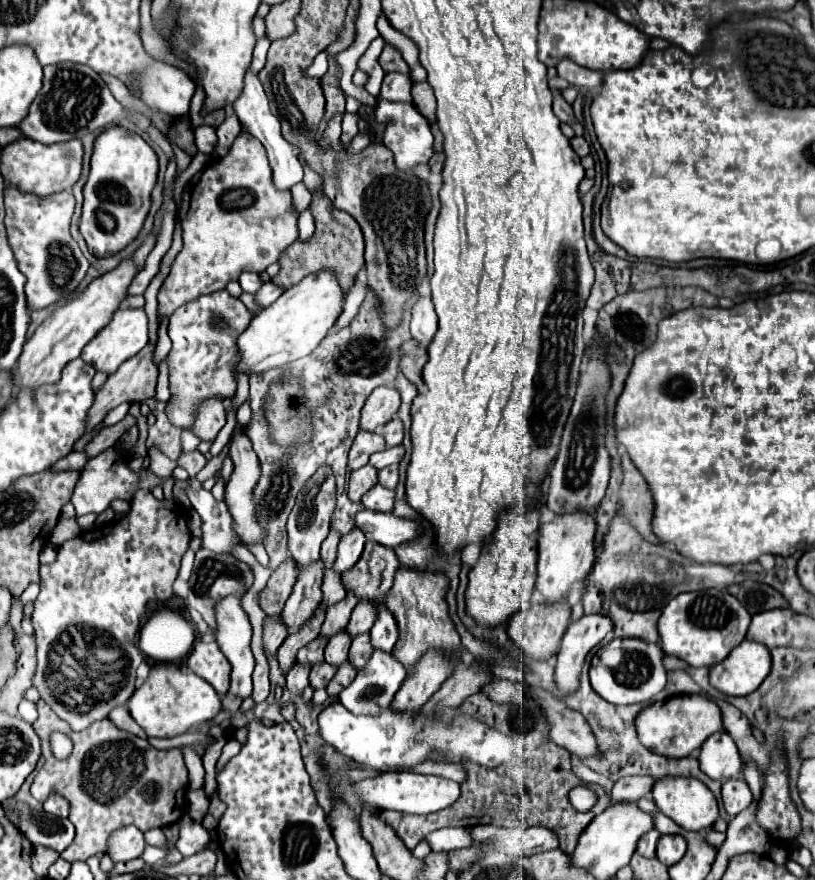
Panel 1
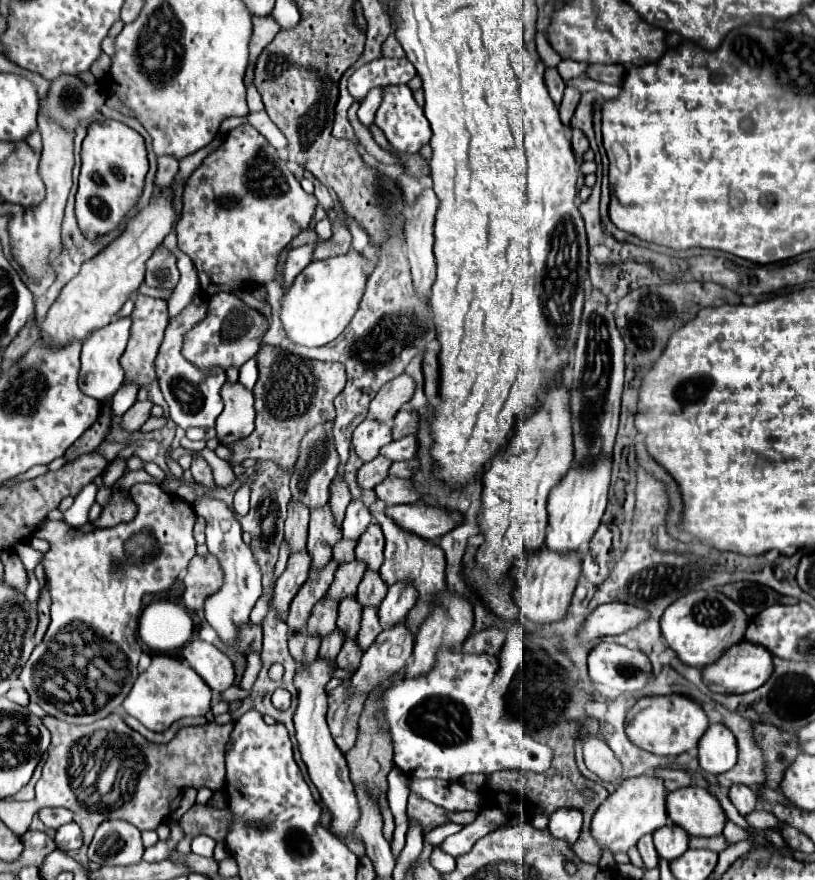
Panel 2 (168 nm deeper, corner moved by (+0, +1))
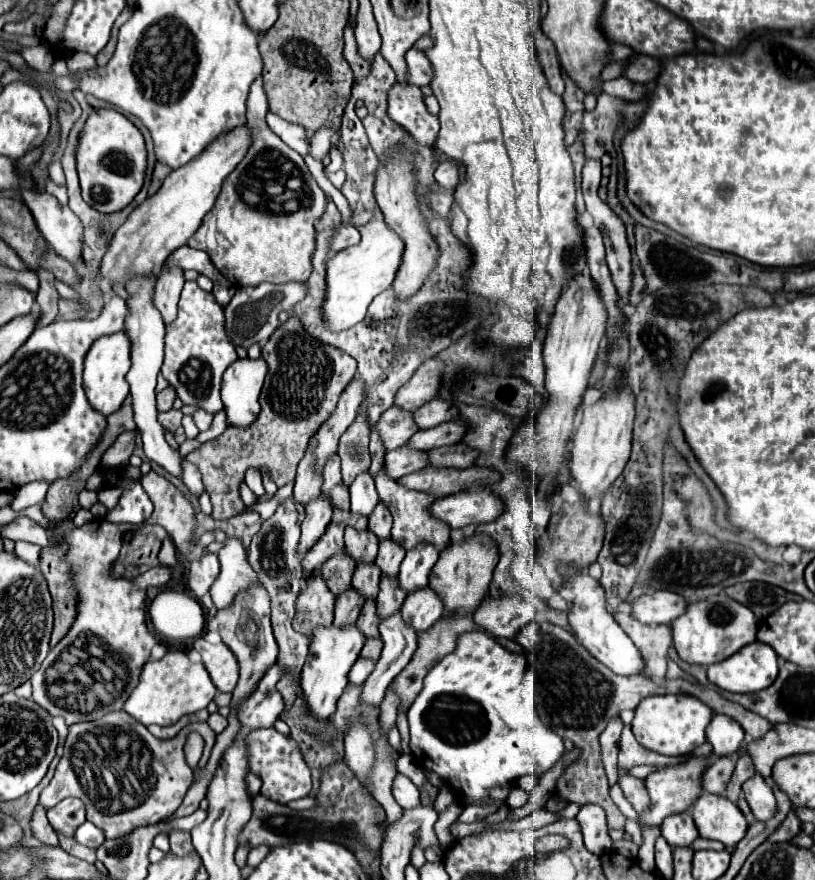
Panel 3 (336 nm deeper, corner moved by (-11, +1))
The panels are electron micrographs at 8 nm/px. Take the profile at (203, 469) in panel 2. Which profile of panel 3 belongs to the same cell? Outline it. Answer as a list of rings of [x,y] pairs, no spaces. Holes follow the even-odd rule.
[[[290,315],[290,319],[286,323],[282,323],[270,335],[268,343],[262,347],[262,359],[266,363],[270,363],[270,371],[268,371],[262,387],[260,395],[261,411],[258,413],[256,421],[248,427],[228,425],[226,431],[220,437],[202,443],[196,451],[186,455],[186,461],[194,463],[200,471],[200,475],[202,475],[204,489],[210,495],[210,501],[212,501],[212,507],[214,507],[214,511],[212,511],[214,519],[230,519],[244,509],[238,487],[244,481],[244,473],[246,473],[248,467],[256,467],[256,469],[266,467],[268,473],[270,473],[270,479],[278,487],[282,487],[288,481],[294,481],[296,467],[298,467],[300,459],[304,457],[304,447],[306,447],[312,431],[316,431],[332,415],[340,393],[344,391],[344,387],[356,375],[356,359],[352,359],[342,349],[326,345],[318,339],[312,339],[312,335],[302,327],[302,323],[296,315]]]

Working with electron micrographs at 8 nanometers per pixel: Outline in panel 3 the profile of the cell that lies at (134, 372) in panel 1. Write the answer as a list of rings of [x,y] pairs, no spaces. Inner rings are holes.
[[[162,267],[162,275],[156,281],[154,305],[160,311],[164,323],[172,323],[172,319],[176,319],[176,307],[184,281],[184,271],[180,267]]]

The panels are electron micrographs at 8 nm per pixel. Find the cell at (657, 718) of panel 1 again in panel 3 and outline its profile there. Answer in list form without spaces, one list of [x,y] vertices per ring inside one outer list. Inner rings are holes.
[[[652,695],[640,701],[632,721],[632,733],[640,745],[648,747],[660,755],[690,755],[696,747],[706,741],[706,727],[712,719],[712,709],[708,709],[700,699],[692,695]]]

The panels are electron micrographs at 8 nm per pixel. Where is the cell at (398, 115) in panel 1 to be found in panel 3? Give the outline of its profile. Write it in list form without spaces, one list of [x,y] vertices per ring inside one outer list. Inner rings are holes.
[[[398,83],[388,93],[388,115],[402,125],[418,143],[430,147],[440,131],[438,117],[430,115],[424,105],[424,95],[416,87],[400,87]]]

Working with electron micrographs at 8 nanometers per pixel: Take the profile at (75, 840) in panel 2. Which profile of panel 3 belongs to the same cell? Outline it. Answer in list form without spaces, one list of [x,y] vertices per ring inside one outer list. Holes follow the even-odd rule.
[[[86,821],[86,823],[80,825],[78,831],[76,831],[76,843],[96,849],[96,847],[100,847],[100,845],[104,843],[104,833],[102,833],[96,825],[92,825],[90,821]]]

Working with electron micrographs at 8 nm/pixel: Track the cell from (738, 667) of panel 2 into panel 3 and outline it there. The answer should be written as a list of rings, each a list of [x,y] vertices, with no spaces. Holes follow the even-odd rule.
[[[750,643],[736,655],[708,667],[708,679],[730,693],[754,693],[772,685],[778,675],[778,655],[766,643]]]

